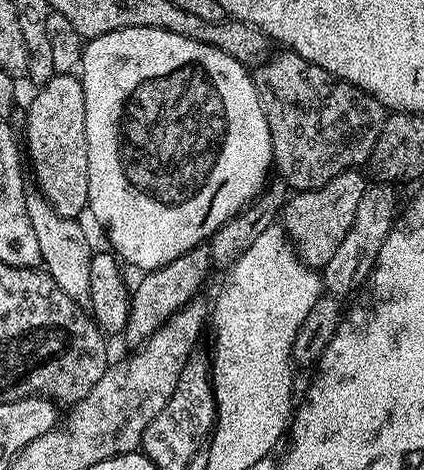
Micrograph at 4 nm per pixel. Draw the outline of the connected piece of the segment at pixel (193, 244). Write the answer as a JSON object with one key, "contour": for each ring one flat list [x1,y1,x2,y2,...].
{"contour":[[128,27,100,35,84,44,79,78,83,85,87,113,87,173,89,174,87,211,101,222,101,227,109,238,110,245,108,246,126,264,129,262,131,266,138,267,138,272,148,273,159,269,175,261,175,257,183,257,183,253,202,246,213,236,214,231,218,231,229,219,234,219,242,209,260,196,270,178,269,171,271,175,273,146,271,133,267,129,267,117,261,108,261,102,253,84,253,76,247,70,246,64,235,61,235,57,211,45,191,41,191,37,179,37,179,33,171,33,154,27]]}

